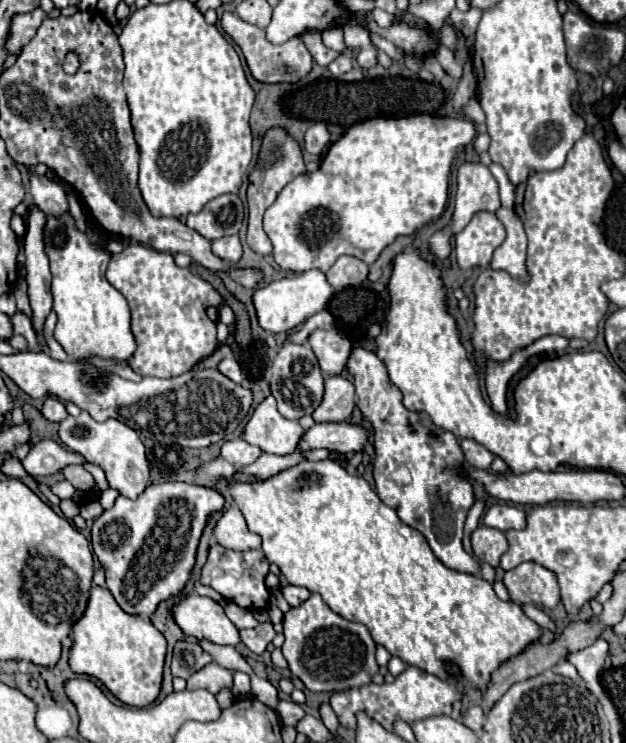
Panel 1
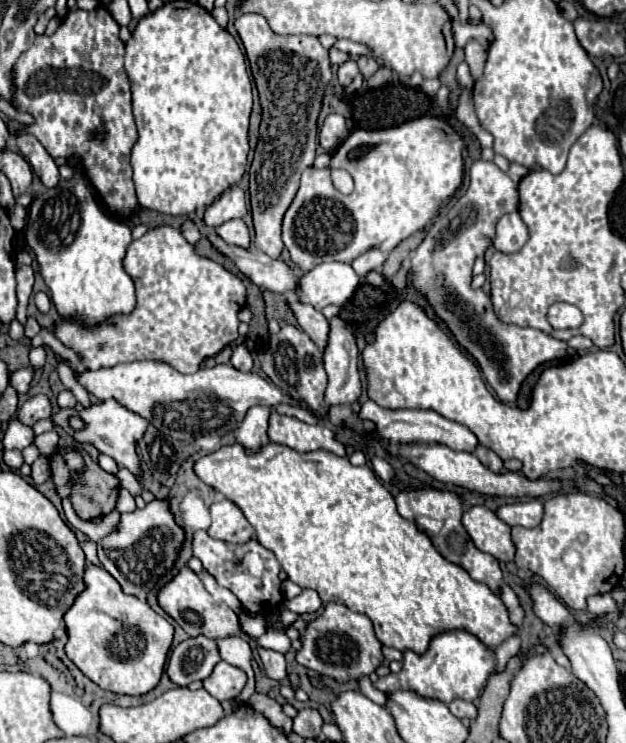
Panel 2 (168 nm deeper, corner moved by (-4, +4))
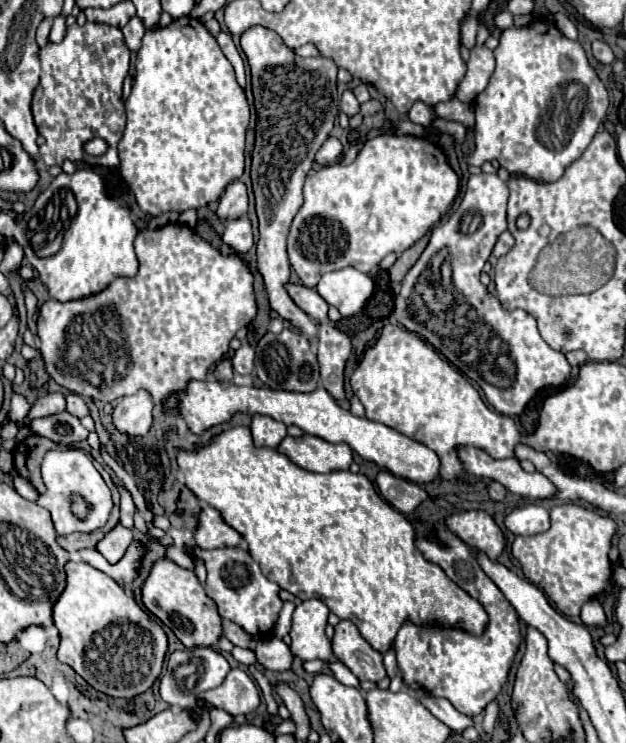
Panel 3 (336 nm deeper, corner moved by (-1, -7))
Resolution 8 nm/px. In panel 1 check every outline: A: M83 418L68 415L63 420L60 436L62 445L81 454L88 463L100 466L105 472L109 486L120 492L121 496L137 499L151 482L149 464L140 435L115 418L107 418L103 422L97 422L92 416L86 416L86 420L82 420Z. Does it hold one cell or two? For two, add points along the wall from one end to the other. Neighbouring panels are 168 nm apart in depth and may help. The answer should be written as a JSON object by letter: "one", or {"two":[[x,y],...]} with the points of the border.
{"A":"one"}

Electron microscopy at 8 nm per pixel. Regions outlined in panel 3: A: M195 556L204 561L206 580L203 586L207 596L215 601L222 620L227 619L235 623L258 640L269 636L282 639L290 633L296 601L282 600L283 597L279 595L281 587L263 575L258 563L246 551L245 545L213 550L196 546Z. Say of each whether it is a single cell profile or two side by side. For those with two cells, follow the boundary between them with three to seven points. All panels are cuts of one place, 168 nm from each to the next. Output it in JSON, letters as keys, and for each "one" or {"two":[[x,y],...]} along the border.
{"A":{"two":[[284,602],[272,628],[272,635]]}}

